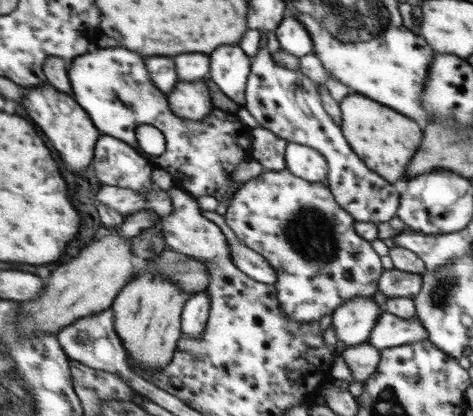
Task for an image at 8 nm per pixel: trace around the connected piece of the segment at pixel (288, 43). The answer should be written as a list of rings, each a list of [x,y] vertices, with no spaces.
[[[295,16],[285,17],[276,30],[280,48],[296,56],[308,56],[315,52],[312,34],[306,30],[305,23]]]

